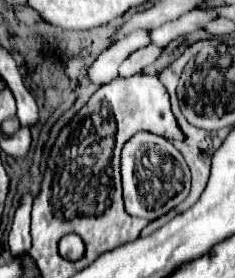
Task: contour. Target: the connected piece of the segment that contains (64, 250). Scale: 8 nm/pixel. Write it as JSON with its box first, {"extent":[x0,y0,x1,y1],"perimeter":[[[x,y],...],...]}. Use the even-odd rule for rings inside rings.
{"extent":[60,234,85,260],"perimeter":[[[68,234],[60,240],[60,254],[66,260],[80,260],[84,256],[85,245],[76,234]]]}

